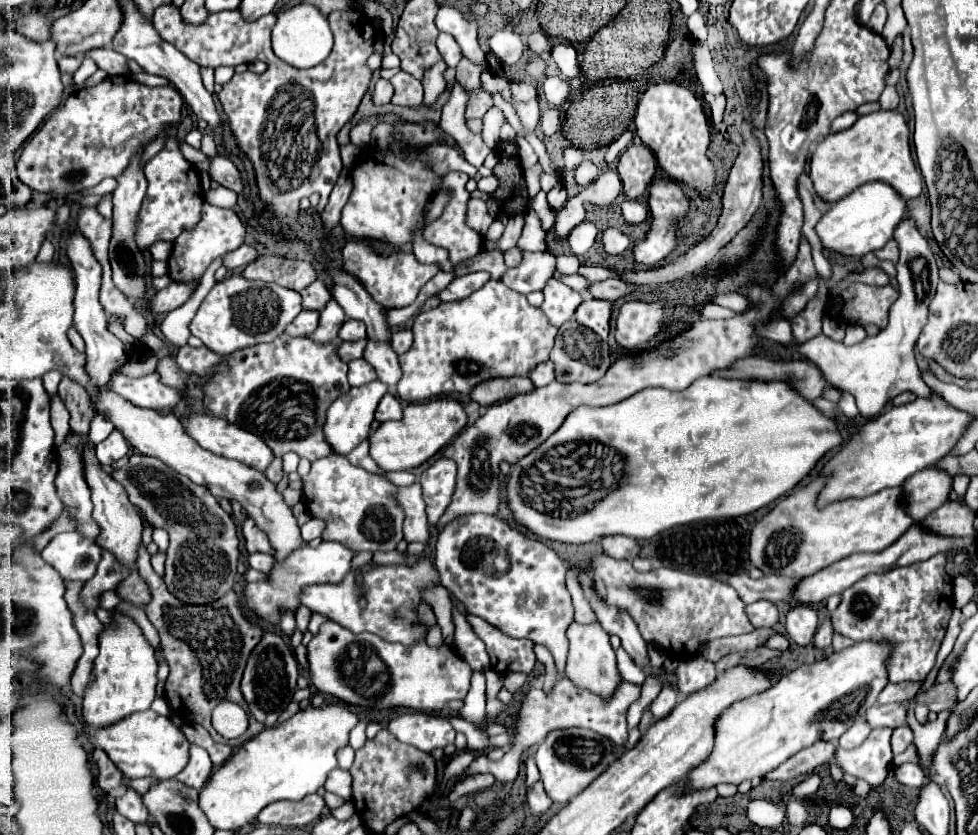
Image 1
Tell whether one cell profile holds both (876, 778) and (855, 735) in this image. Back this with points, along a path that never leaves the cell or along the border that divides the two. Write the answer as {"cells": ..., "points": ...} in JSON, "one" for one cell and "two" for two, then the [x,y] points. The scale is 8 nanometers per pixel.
{"cells":"two","points":[[837,745],[839,745],[842,749],[845,750],[852,750],[858,748],[865,741],[865,738],[868,737],[868,735],[871,733],[871,730]]}

